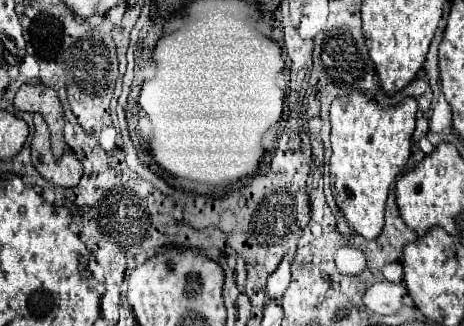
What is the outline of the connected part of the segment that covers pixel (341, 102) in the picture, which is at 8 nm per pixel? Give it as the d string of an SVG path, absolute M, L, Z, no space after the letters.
M352 93L334 99L330 105L332 195L338 209L344 213L348 225L368 241L376 239L382 233L388 189L404 171L408 157L412 153L414 117L414 99L406 99L404 103L392 109L382 109L364 93Z

